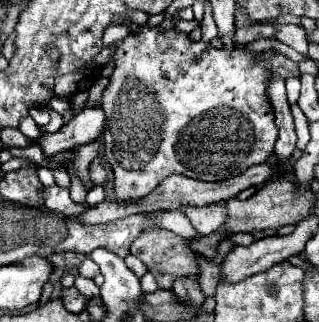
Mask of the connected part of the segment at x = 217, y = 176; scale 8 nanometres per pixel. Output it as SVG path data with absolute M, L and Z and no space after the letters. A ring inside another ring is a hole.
M157 27L139 29L117 43L113 55L115 71L103 91L103 111L107 115L103 145L105 159L113 167L117 199L143 199L157 189L161 179L173 173L203 181L225 181L269 159L277 141L277 127L265 93L265 75L271 69L281 77L299 77L299 69L297 63L281 53L263 63L255 63L255 55L215 49L205 41L193 43L187 33L175 29L159 31Z

